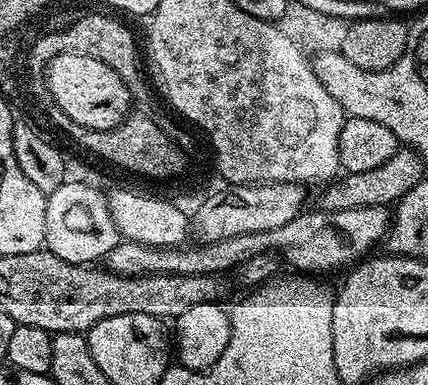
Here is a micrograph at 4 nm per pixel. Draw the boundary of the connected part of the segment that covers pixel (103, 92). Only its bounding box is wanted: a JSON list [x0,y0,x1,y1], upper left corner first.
[46,54,132,131]

